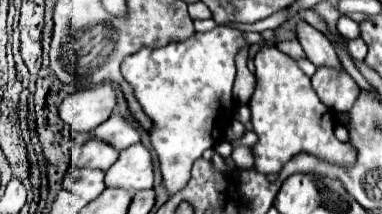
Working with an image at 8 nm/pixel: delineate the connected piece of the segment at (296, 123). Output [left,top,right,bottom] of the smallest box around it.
[248,44,356,174]

